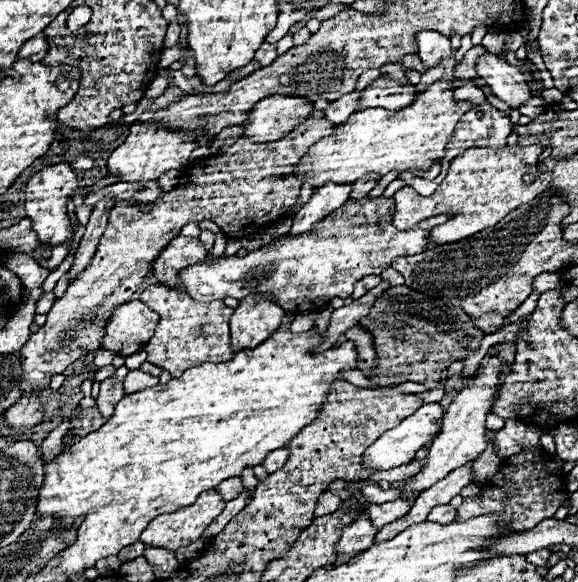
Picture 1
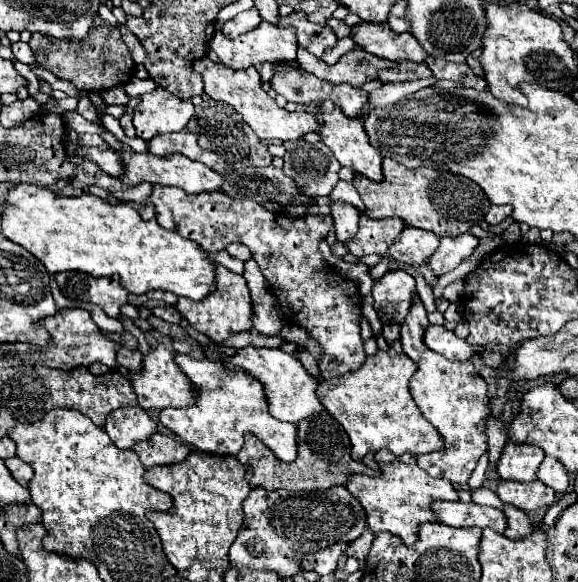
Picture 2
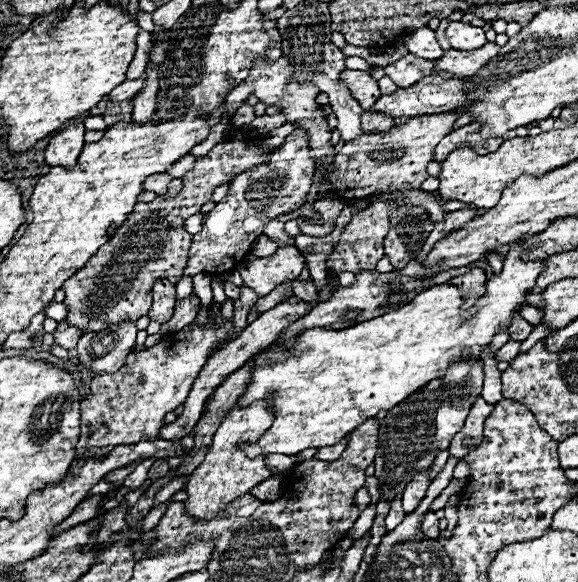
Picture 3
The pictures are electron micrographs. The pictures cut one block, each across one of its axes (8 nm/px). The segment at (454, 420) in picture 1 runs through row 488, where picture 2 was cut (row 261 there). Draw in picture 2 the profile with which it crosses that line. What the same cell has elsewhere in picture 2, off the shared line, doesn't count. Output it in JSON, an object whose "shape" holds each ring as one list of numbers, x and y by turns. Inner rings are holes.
{"shape":[[406,226,400,232,400,236,394,240,394,244,390,246,388,256,394,260,400,260,400,262,422,266,422,264,426,264,426,258,430,258,430,254,434,254,434,250,438,248,438,242,440,242,440,238,436,234]]}

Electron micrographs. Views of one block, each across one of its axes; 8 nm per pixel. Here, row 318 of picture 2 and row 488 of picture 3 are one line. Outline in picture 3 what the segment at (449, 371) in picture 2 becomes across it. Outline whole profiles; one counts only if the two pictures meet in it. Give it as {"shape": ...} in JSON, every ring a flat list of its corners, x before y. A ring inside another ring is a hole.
{"shape":[[424,468,422,472,416,472,412,482,406,486,404,494,402,494,402,504,404,504,404,512,410,514,418,508,420,500,426,496,426,490,430,486,430,470,432,468]]}

